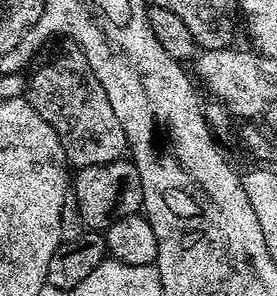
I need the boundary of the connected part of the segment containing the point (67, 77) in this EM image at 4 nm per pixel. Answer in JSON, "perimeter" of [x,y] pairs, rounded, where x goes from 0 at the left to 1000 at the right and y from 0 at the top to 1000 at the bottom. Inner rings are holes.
{"perimeter":[[[264,139],[227,142],[227,159],[126,247],[105,257],[87,311],[105,334],[116,368],[188,422],[195,446],[217,463],[224,500],[238,520],[242,554],[256,568],[292,571],[332,557],[375,557],[458,520],[455,453],[433,422],[433,395],[404,368],[404,341],[390,341],[390,314],[375,314],[375,287],[347,274],[347,247],[332,247],[332,220],[318,220],[318,193],[292,159]]]}

